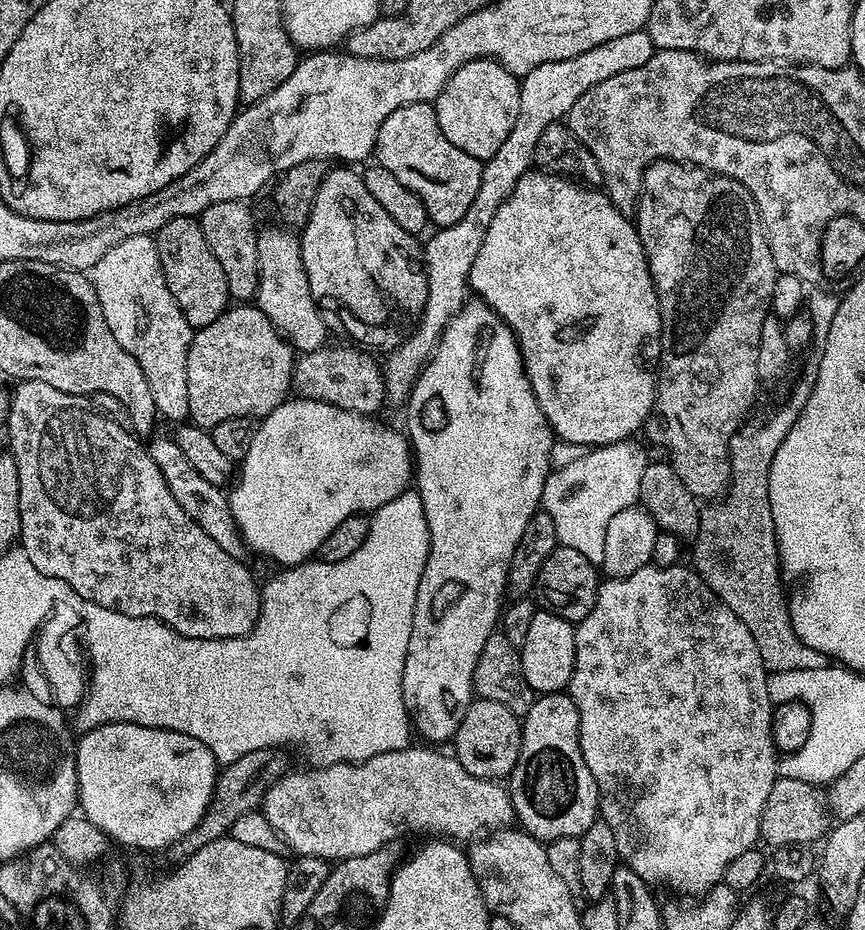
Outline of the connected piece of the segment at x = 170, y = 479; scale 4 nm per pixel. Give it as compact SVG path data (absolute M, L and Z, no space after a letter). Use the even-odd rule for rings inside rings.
M159 436L151 441L153 444L147 445L147 450L154 458L158 470L164 475L166 486L170 486L174 502L178 502L178 506L182 506L182 510L186 510L186 514L190 514L190 518L194 518L194 522L198 522L198 526L202 526L202 530L206 530L206 534L210 534L210 538L214 538L214 542L218 542L218 546L226 550L226 554L230 554L235 560L247 561L250 549L240 537L240 531L228 505L227 495L222 491L221 485L206 482L206 478L202 478L202 474L198 474L198 470L194 470L194 466L186 462L186 454L178 450L175 439L168 437L167 440L166 437Z

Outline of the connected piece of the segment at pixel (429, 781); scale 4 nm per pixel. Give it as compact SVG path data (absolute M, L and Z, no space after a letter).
M409 746L402 750L387 752L386 754L378 754L374 758L364 760L361 764L331 764L325 768L313 767L312 772L292 772L280 777L273 783L272 787L264 793L262 797L262 811L264 817L270 822L270 826L274 826L274 830L278 830L278 834L284 839L285 845L289 849L293 848L296 856L317 856L329 862L339 862L349 860L355 856L365 856L374 850L383 848L396 842L399 836L404 836L407 832L445 832L445 837L455 838L457 841L468 840L483 837L485 834L491 833L493 830L504 830L509 827L508 823L513 823L514 813L512 810L512 799L508 797L508 789L503 783L495 780L483 780L482 778L474 778L474 774L470 774L460 765L455 755L444 752L435 752L435 747L424 746L428 748L415 748Z

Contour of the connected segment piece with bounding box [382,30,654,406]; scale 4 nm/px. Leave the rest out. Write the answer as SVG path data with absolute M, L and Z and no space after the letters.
M647 31L634 34L622 34L622 38L610 38L610 42L602 42L602 46L594 46L594 50L586 50L586 54L578 54L574 58L566 58L558 62L546 62L520 80L520 105L518 118L514 118L514 130L498 146L498 150L489 160L483 161L482 182L478 186L478 194L474 194L474 202L470 202L470 210L462 214L458 222L445 228L436 228L428 244L423 245L424 272L428 275L428 297L424 312L420 315L412 333L404 343L399 344L387 353L383 361L384 395L387 403L407 405L408 395L416 385L421 370L432 359L440 336L446 330L466 303L464 292L469 291L468 275L470 266L474 266L474 258L486 238L486 230L490 222L494 222L494 214L502 202L514 190L518 178L522 178L533 167L534 146L538 146L538 138L542 138L542 130L546 126L563 121L569 110L598 82L606 82L614 74L622 74L622 70L638 70L650 62L654 51L652 39Z

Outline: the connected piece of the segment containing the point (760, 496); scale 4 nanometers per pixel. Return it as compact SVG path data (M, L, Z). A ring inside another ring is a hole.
M809 347L806 352L808 357L804 360L805 368L801 370L792 393L785 398L784 405L765 424L758 425L749 436L740 434L733 440L730 453L732 475L727 493L719 502L705 507L700 514L700 532L704 541L696 552L695 571L708 583L709 590L723 604L730 606L730 610L734 610L734 614L738 614L742 622L746 622L746 630L754 634L754 642L758 642L762 662L769 672L818 670L827 668L830 664L830 658L826 654L800 641L792 625L788 613L788 597L780 574L780 551L776 545L776 531L768 501L770 462L774 454L778 454L778 446L786 442L786 434L790 434L802 406L806 406L810 390L814 390L823 353L823 347Z

